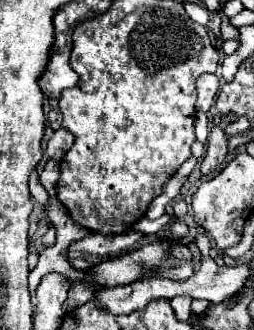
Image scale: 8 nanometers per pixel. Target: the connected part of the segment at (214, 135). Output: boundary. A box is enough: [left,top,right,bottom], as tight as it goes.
[201,124,227,176]

